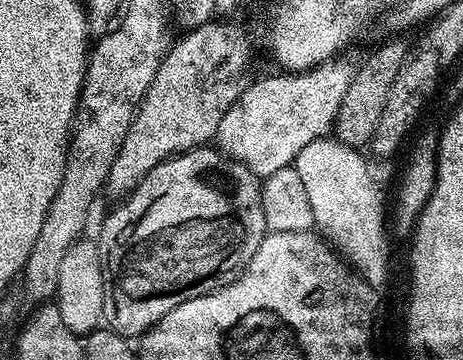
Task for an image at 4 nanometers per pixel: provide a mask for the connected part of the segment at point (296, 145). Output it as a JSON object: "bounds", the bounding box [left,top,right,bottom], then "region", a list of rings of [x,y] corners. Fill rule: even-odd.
{"bounds":[215,58,355,177],"region":[[[341,58],[323,61],[309,71],[269,75],[246,86],[219,121],[215,143],[221,154],[264,177],[290,166],[311,141],[328,136],[355,70],[355,63]]]}

